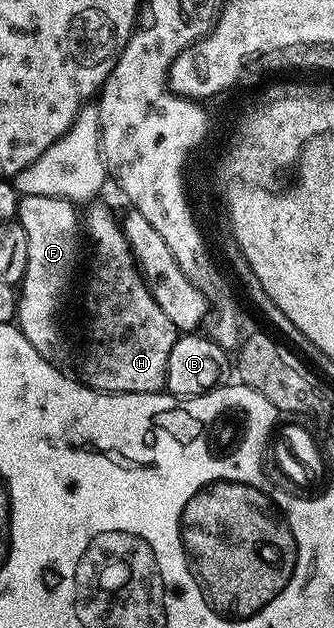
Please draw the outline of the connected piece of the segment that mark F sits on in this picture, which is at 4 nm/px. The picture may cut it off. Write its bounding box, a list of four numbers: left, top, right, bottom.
[16,195,80,357]

